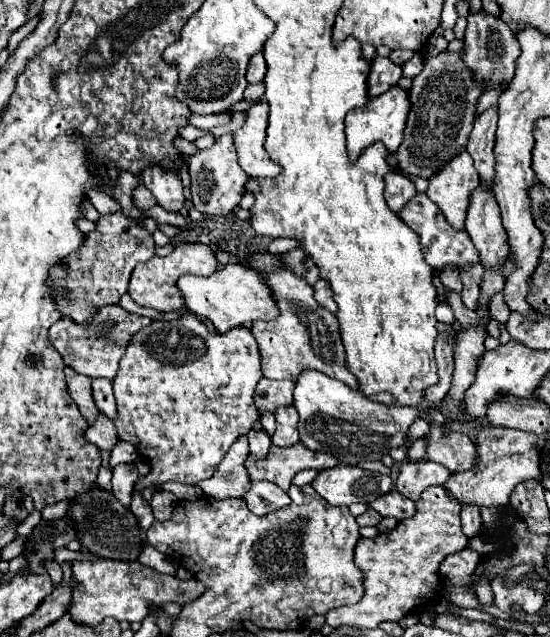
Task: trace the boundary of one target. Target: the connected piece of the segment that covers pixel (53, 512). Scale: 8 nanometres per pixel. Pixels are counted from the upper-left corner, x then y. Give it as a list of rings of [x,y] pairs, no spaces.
[[[62,501],[62,503],[50,505],[50,507],[46,507],[46,509],[42,511],[42,517],[44,517],[44,521],[60,519],[60,517],[64,517],[64,513],[66,513],[66,509],[68,509],[68,507],[70,507],[70,501]]]

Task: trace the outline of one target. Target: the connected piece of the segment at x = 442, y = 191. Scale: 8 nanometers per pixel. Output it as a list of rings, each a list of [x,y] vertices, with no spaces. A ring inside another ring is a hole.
[[[464,147],[460,149],[458,157],[454,157],[442,171],[430,177],[426,195],[440,207],[446,221],[454,229],[464,229],[470,193],[478,187],[478,183],[480,179],[474,169],[474,161]]]

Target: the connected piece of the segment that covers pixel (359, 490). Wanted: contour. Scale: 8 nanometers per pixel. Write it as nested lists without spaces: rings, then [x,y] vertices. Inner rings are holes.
[[[336,465],[318,471],[312,487],[334,507],[348,507],[352,503],[370,505],[376,497],[392,489],[392,479],[388,475],[364,471],[360,467]]]

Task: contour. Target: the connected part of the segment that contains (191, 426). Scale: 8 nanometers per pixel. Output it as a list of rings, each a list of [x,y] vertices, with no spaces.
[[[184,313],[174,321],[152,321],[152,325],[134,333],[112,383],[118,407],[114,419],[118,439],[132,443],[152,465],[150,473],[138,481],[140,487],[144,489],[146,485],[166,481],[194,485],[202,479],[210,479],[232,443],[240,435],[246,435],[260,419],[254,403],[254,389],[260,379],[258,345],[254,335],[244,327],[216,333],[208,331],[194,313]]]

